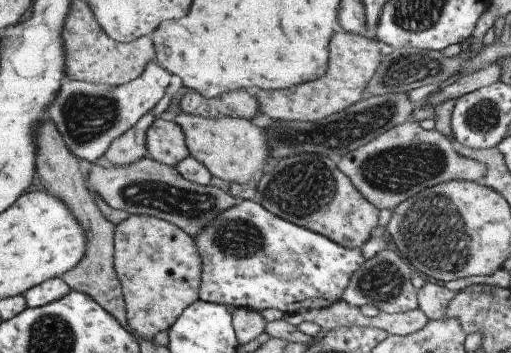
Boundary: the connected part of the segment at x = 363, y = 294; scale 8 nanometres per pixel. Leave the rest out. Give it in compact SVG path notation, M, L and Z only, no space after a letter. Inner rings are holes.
M385 248L372 258L366 259L362 263L362 267L355 274L352 274L341 300L345 300L347 304L358 308L372 305L377 307L379 311L388 314L417 309L416 289L410 283L411 277L417 275L417 271L410 268L406 259L393 252Z

